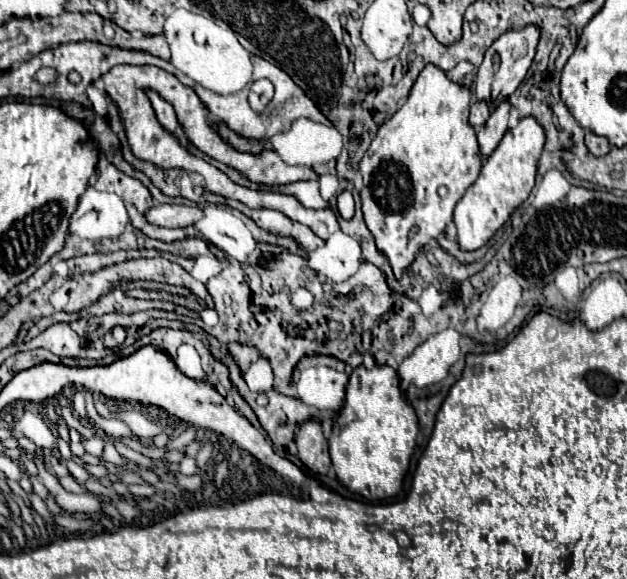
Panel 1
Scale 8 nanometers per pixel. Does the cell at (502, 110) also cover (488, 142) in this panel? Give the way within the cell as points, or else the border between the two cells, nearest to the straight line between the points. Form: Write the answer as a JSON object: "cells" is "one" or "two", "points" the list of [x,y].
{"cells":"one","points":[[500,128]]}

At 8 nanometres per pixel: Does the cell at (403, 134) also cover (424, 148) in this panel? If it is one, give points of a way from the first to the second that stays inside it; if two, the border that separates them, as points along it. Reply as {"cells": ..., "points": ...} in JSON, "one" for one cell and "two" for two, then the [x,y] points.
{"cells":"one","points":[[414,145]]}

